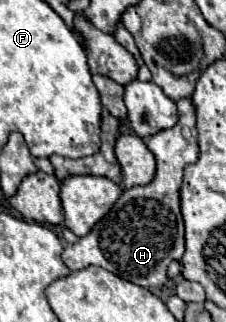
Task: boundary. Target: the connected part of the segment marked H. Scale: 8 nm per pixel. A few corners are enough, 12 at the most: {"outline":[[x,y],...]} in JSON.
{"outline":[[196,113],[146,139],[152,183],[122,193],[62,261],[162,287],[184,255],[180,185]]}

